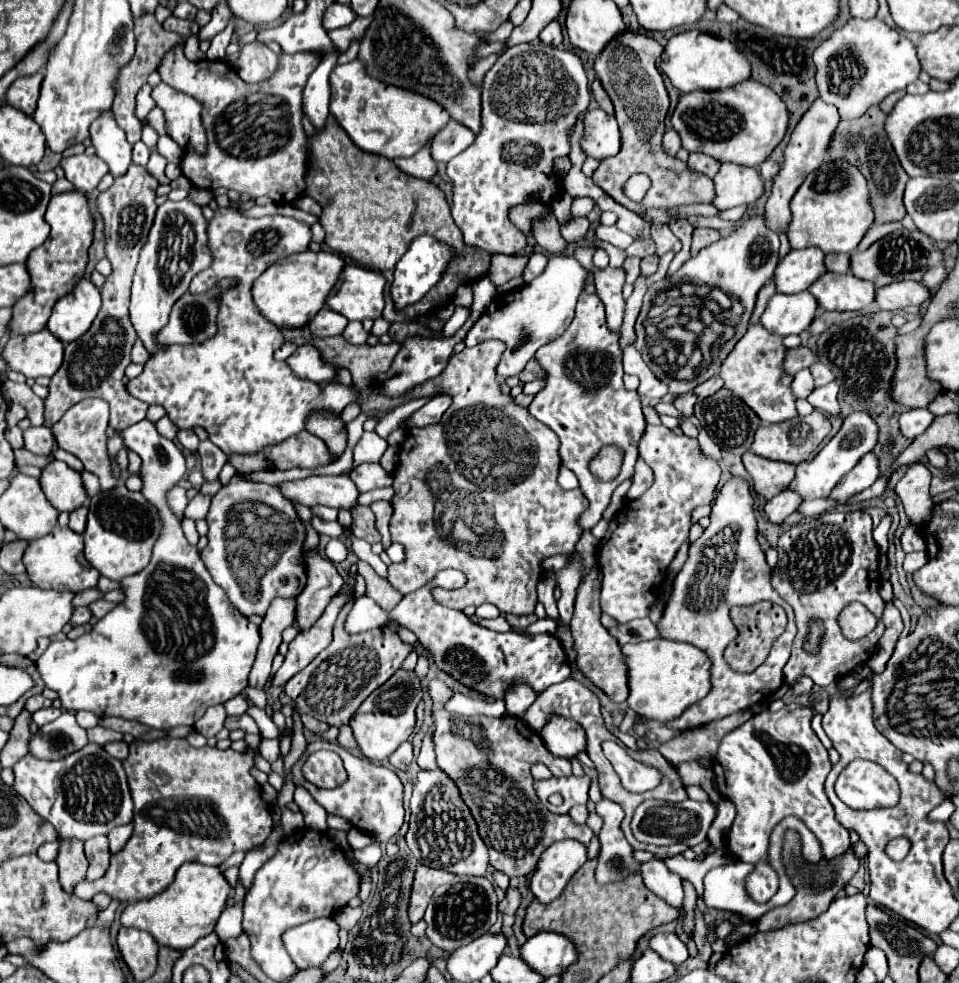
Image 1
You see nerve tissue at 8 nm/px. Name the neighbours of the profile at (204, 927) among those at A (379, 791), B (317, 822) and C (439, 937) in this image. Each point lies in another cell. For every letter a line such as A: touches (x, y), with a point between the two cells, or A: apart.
A: apart
B: apart
C: apart

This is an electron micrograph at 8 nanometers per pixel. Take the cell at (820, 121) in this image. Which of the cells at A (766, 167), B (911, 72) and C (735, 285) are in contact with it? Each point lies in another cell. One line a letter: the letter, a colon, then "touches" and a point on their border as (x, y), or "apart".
A: touches (777, 172)
B: touches (831, 104)
C: touches (767, 224)

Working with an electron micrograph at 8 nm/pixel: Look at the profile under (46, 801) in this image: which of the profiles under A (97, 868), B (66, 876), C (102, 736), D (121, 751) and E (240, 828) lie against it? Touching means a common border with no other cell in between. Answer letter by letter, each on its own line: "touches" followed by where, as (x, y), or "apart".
A: touches (94, 837)
B: touches (71, 840)
C: touches (97, 743)
D: touches (111, 754)
E: touches (129, 790)

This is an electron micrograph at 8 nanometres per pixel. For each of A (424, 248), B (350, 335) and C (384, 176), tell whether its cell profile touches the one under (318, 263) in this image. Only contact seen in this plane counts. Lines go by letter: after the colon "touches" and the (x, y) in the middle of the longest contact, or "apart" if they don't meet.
A: apart
B: apart
C: touches (339, 254)

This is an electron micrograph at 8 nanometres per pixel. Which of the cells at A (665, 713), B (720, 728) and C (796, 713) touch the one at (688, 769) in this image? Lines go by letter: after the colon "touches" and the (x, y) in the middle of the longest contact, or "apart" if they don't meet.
A: apart
B: touches (686, 761)
C: touches (716, 782)

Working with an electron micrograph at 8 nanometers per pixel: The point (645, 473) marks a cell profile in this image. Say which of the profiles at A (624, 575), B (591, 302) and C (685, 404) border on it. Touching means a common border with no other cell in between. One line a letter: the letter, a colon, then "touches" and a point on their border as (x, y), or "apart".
A: touches (652, 476)
B: touches (634, 467)
C: apart

